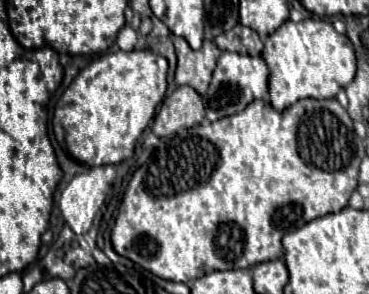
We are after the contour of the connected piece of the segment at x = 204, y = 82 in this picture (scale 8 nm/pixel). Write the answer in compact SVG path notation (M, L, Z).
M175 37L173 43L177 51L177 85L189 85L199 95L205 95L211 81L211 73L215 69L215 61L221 55L219 47L213 41L205 41L199 51L193 51L189 43L181 37Z

